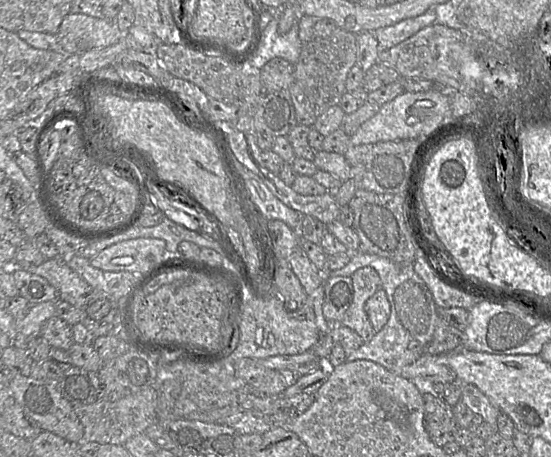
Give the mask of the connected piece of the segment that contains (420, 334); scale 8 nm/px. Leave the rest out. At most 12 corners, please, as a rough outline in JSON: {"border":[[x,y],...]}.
{"border":[[358,251],[342,269],[375,269],[391,312],[346,362],[394,374],[425,353],[438,308],[413,265]]}

